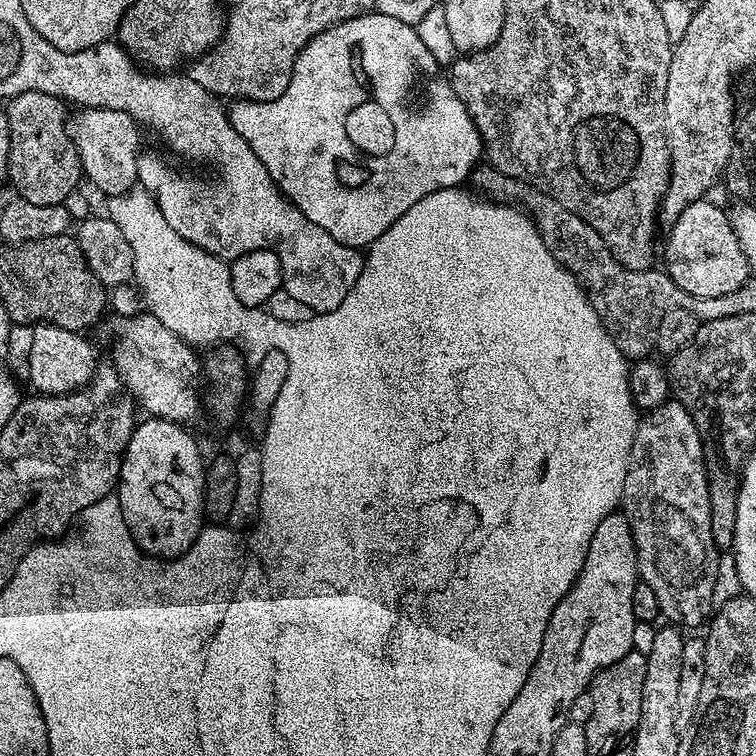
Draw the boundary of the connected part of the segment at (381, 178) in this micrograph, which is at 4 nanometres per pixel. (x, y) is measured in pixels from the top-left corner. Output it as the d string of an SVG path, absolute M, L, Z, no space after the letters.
M375 10L330 26L312 39L298 54L290 86L286 86L286 90L278 98L237 100L231 106L233 108L229 107L227 114L234 130L238 130L238 134L246 138L246 146L250 146L250 150L254 150L258 158L262 158L270 178L274 178L274 182L292 201L292 205L302 210L302 214L306 214L306 218L310 218L314 226L322 226L322 230L326 230L330 238L361 250L367 249L368 245L382 238L382 234L386 234L386 230L390 230L390 226L394 226L394 222L398 222L398 218L402 218L402 214L406 214L406 210L410 210L414 202L422 202L426 194L434 194L447 188L460 188L463 180L465 183L471 177L472 171L481 163L484 150L484 144L466 106L458 98L458 94L454 94L452 83L442 71L442 65L434 58L434 54L430 54L430 50L426 50L422 38L418 38L415 27L406 22L398 22L398 18L386 18L386 14Z

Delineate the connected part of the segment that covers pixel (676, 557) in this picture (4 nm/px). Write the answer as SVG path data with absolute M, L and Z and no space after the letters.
M674 398L645 416L636 425L622 511L630 522L639 579L658 597L660 616L669 625L689 630L703 625L713 611L714 580L722 553L710 528L704 443L686 406Z

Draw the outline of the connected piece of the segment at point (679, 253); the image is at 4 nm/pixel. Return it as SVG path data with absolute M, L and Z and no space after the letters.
M705 198L686 206L682 214L667 229L668 245L664 248L664 260L668 276L678 287L686 290L686 294L694 294L698 298L718 298L722 294L730 294L732 290L741 288L750 279L746 254L742 254L742 246L738 246L738 238L728 220L728 212L718 205L711 204Z

